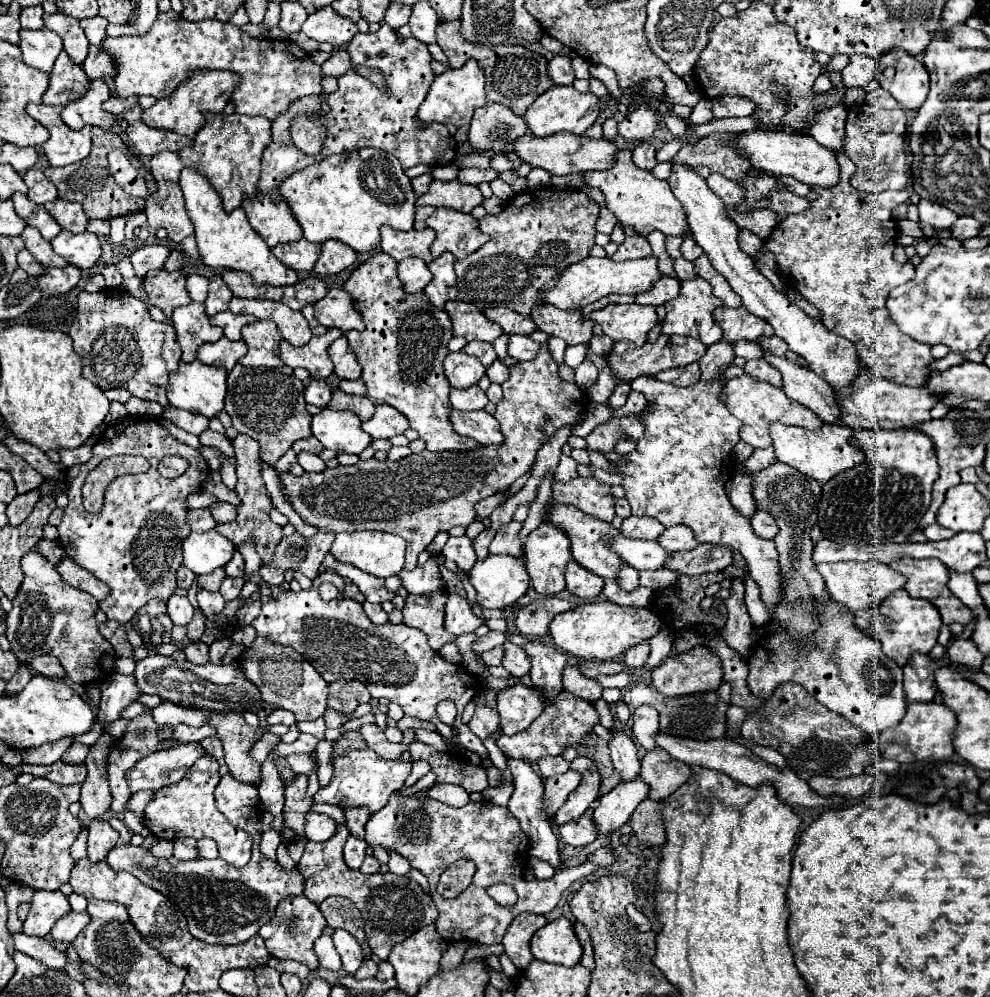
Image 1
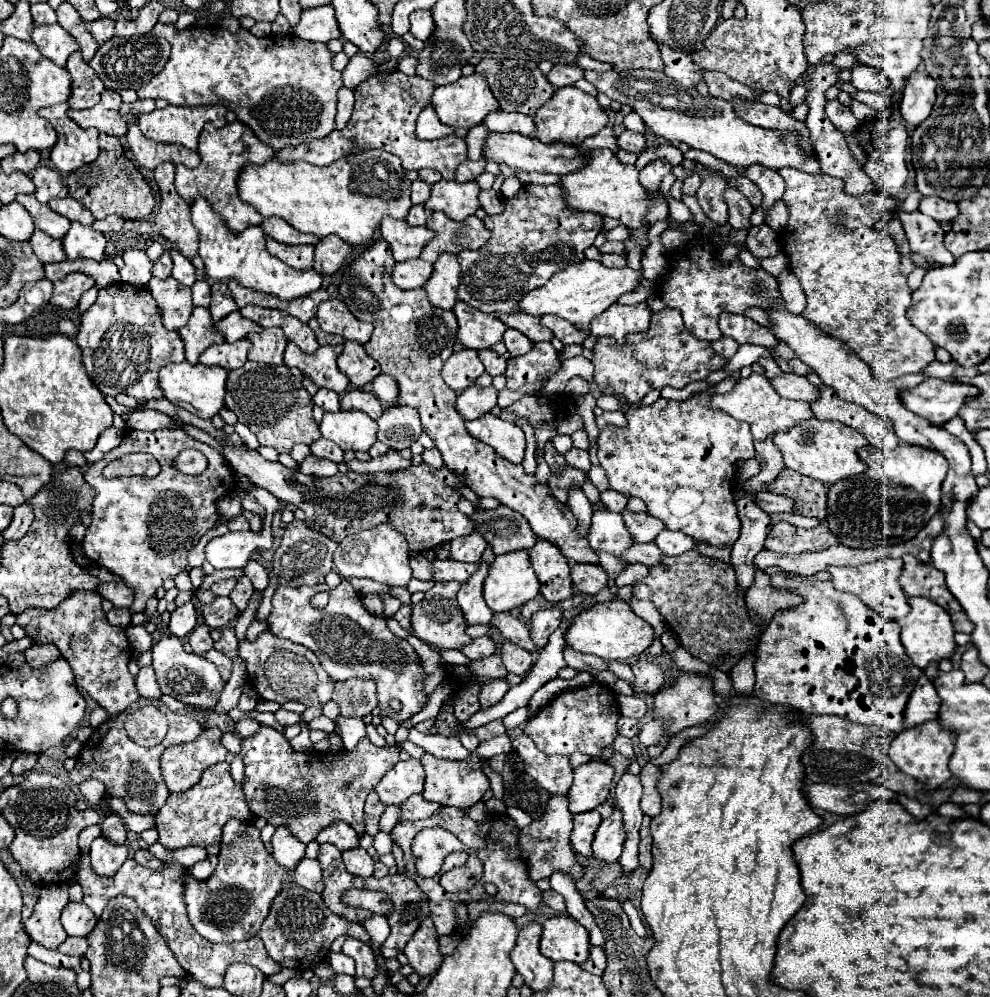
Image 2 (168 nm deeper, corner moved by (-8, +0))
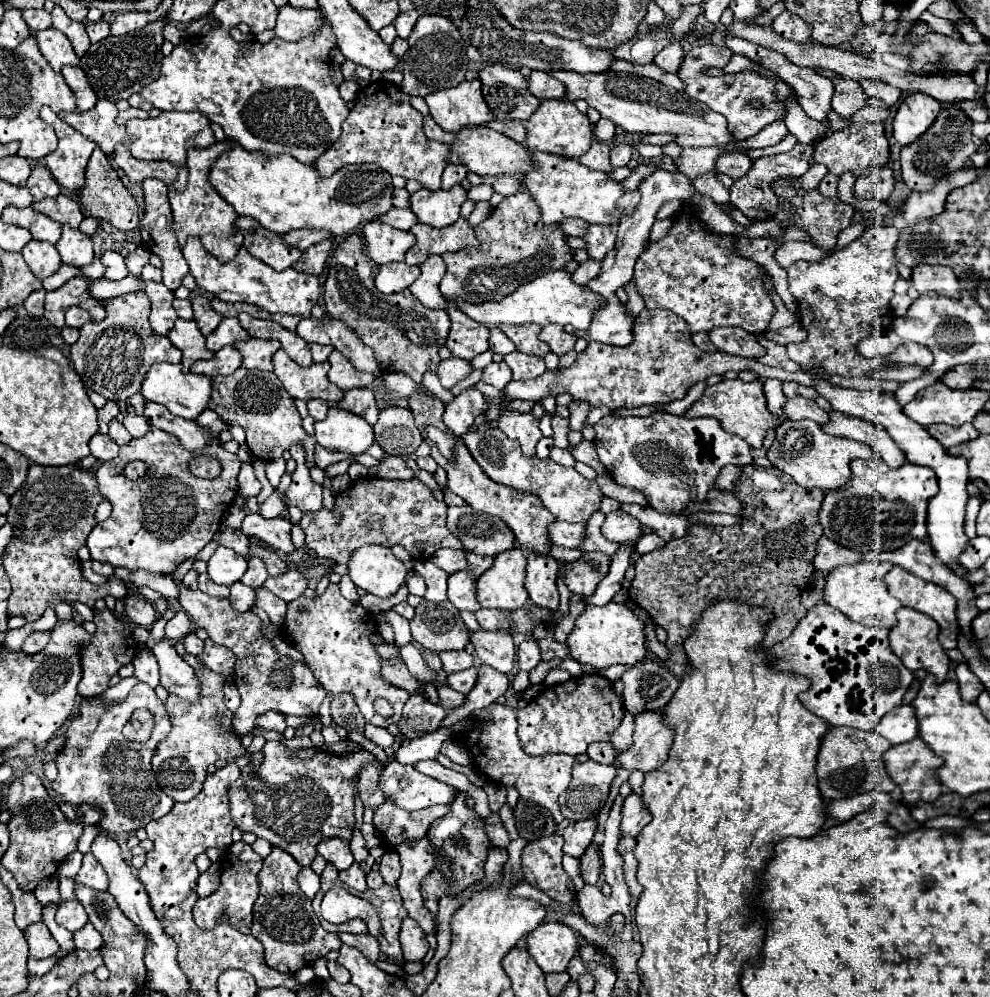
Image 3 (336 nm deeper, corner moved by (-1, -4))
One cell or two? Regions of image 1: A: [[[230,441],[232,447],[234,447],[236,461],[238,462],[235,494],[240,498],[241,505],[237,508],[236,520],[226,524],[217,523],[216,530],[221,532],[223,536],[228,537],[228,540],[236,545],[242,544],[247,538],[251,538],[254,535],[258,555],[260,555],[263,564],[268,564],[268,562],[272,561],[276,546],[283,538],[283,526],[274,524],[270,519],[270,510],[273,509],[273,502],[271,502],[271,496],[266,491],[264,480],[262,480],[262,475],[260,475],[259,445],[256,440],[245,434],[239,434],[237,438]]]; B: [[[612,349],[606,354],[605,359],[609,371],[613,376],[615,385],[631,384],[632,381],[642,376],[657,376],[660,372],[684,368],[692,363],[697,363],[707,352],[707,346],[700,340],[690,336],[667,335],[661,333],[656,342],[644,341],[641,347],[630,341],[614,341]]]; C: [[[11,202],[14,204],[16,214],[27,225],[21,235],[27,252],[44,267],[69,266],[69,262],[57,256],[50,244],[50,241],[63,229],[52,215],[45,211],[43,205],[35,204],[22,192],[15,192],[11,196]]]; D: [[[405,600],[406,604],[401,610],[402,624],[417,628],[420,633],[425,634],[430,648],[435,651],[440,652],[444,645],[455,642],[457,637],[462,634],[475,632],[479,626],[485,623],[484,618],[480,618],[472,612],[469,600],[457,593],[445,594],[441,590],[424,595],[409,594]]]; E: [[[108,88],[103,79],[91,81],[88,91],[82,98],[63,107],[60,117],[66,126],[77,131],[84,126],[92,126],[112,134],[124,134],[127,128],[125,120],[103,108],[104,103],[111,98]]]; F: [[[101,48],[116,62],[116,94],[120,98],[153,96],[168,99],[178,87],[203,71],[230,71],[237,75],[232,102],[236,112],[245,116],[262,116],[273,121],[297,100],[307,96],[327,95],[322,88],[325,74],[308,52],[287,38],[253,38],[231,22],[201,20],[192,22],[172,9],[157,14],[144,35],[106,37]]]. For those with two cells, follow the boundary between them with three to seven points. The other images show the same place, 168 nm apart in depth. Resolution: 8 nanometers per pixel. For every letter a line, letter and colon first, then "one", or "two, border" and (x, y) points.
A: one
B: one
C: two, border (27, 225), (33, 226), (49, 241)
D: two, border (447, 594), (443, 626), (449, 633), (457, 636)
E: one
F: one

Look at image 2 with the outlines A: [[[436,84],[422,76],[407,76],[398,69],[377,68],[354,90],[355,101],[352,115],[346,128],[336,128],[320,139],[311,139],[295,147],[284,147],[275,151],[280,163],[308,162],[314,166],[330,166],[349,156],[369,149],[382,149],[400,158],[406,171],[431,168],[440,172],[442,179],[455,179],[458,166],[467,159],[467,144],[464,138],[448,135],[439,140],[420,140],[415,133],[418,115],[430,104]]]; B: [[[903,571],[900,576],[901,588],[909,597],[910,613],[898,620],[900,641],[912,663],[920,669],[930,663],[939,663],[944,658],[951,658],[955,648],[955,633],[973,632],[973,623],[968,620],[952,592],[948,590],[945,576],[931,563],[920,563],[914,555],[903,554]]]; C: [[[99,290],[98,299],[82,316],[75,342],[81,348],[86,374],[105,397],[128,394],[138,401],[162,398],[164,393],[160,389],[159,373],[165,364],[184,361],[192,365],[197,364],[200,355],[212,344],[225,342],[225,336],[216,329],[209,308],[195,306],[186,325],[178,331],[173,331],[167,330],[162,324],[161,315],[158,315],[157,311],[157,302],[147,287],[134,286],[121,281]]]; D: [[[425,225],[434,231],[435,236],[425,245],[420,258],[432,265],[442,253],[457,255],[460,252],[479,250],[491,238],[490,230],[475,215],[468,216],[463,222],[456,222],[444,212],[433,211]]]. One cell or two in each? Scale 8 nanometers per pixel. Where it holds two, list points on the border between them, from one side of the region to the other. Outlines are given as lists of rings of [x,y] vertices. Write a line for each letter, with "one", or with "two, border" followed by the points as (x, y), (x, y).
A: one
B: two, border (909, 597), (922, 596), (935, 601), (949, 616), (955, 632)
C: two, border (178, 331), (183, 346), (186, 360)
D: one

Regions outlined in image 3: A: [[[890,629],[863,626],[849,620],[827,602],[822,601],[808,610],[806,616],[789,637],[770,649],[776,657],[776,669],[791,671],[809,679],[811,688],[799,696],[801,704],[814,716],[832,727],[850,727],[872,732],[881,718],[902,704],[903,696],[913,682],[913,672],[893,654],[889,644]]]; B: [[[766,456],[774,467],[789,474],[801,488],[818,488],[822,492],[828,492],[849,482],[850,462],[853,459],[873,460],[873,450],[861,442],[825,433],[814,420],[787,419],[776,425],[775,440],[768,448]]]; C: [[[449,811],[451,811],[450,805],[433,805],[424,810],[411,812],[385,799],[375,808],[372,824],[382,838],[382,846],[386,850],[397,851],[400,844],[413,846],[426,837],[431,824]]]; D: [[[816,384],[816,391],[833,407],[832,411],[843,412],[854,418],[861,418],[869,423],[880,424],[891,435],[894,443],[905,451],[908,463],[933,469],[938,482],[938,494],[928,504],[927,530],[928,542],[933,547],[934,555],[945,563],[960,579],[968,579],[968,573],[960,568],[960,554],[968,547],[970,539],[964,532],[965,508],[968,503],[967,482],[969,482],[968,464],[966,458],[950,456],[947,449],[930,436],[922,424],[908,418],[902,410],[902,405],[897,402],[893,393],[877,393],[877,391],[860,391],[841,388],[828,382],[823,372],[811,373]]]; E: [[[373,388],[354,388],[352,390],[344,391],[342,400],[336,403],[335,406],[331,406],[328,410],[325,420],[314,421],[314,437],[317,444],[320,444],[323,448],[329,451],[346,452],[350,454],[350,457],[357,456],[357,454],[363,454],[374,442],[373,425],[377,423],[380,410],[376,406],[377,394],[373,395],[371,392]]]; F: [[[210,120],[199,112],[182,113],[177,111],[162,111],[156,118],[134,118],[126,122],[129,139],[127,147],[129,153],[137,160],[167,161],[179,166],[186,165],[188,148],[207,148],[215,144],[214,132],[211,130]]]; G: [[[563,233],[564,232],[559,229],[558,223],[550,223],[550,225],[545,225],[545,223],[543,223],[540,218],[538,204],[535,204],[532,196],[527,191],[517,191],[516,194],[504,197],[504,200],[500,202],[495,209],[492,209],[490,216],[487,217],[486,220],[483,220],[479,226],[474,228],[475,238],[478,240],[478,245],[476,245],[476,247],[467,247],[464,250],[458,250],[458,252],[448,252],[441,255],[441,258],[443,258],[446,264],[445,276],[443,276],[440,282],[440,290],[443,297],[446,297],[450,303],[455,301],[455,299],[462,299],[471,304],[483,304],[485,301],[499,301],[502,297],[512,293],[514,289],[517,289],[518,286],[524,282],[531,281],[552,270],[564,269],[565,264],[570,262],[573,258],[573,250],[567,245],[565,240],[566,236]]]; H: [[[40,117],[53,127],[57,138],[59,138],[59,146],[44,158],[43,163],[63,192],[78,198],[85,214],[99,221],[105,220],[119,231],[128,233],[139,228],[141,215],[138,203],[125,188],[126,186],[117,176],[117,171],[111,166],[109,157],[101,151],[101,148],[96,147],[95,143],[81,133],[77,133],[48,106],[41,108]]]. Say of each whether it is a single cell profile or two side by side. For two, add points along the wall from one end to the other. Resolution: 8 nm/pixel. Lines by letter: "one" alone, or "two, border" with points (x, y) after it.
A: one
B: one
C: one
D: one
E: two, border (335, 407), (340, 407), (350, 413), (359, 415), (372, 427)
F: one
G: one
H: two, border (96, 147), (88, 158), (85, 168), (84, 185), (76, 197)

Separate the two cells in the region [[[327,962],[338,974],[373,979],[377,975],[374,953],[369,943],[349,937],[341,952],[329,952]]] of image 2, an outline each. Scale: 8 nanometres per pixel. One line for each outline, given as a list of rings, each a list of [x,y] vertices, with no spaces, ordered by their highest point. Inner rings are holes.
[[[349,937],[344,942],[341,952],[354,959],[355,977],[375,978],[377,975],[377,965],[369,943]]]
[[[329,952],[327,962],[338,974],[355,976],[355,962],[344,952]]]

